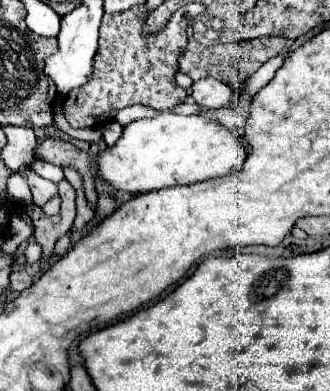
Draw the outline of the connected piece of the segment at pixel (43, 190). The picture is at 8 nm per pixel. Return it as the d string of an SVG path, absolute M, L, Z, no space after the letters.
M24 164L24 166L18 170L18 174L22 174L22 176L26 178L26 182L28 182L30 190L32 190L32 196L34 196L34 204L44 206L44 204L46 204L46 200L50 200L52 196L56 196L56 194L58 194L56 184L54 184L54 182L44 180L42 176L38 176L38 174L34 172L32 164Z

